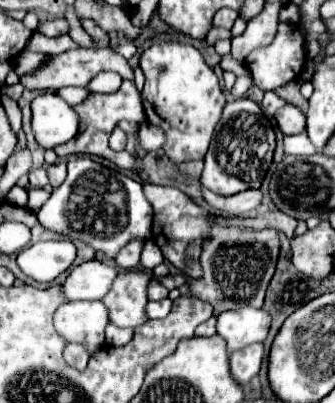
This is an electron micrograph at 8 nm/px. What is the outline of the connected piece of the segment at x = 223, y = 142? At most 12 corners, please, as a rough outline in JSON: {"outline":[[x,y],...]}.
{"outline":[[229,102],[201,184],[231,196],[259,188],[275,132],[259,104]]}

